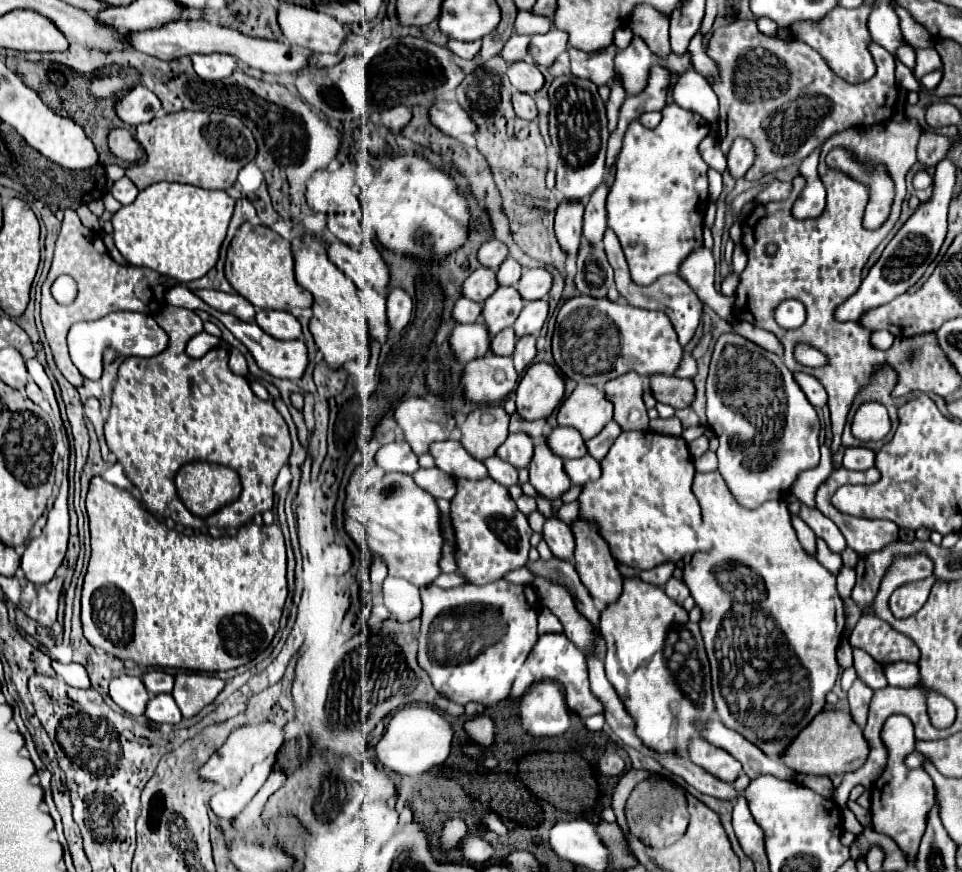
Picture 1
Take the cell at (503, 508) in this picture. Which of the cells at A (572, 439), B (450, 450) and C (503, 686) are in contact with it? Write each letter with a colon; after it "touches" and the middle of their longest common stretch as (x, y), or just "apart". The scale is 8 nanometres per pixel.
A: apart
B: touches (471, 479)
C: touches (484, 584)

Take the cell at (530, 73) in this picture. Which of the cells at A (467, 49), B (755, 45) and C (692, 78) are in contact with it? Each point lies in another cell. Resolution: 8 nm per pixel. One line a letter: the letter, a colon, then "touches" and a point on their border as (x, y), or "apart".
A: apart
B: apart
C: apart

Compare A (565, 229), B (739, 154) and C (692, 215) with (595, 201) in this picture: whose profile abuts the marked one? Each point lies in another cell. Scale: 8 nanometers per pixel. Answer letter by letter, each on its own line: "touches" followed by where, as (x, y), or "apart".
A: touches (582, 221)
B: apart
C: touches (605, 209)

